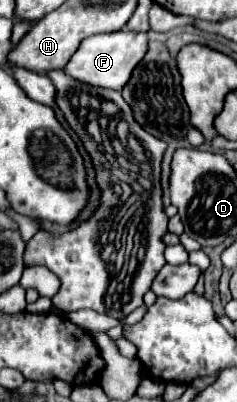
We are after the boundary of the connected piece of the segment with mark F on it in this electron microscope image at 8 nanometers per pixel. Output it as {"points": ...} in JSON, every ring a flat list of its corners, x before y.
{"points":[[120,30,110,34,96,34,92,38,86,38,76,54,66,64,64,72,80,82,98,86,98,88,112,88,122,90,124,84,130,80,132,70,138,66,138,62,148,52,148,32,132,32,132,30]]}

